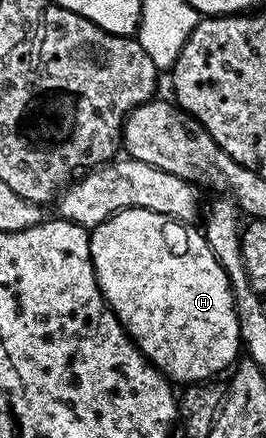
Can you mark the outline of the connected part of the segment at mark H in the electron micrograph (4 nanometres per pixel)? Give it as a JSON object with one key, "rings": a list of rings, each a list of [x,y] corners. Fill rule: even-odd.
{"rings":[[[121,209],[114,216],[94,226],[90,234],[90,254],[94,260],[94,274],[106,304],[118,316],[118,321],[121,322],[123,328],[129,333],[130,338],[133,339],[142,354],[149,359],[159,373],[165,375],[174,383],[177,383],[177,381],[182,381],[181,383],[197,383],[217,378],[219,376],[217,373],[224,372],[226,368],[227,372],[239,360],[240,350],[243,348],[238,312],[234,306],[234,291],[230,287],[228,275],[212,251],[212,247],[206,242],[205,232],[201,228],[194,228],[198,227],[191,227],[185,221],[168,219],[156,211]]]}

